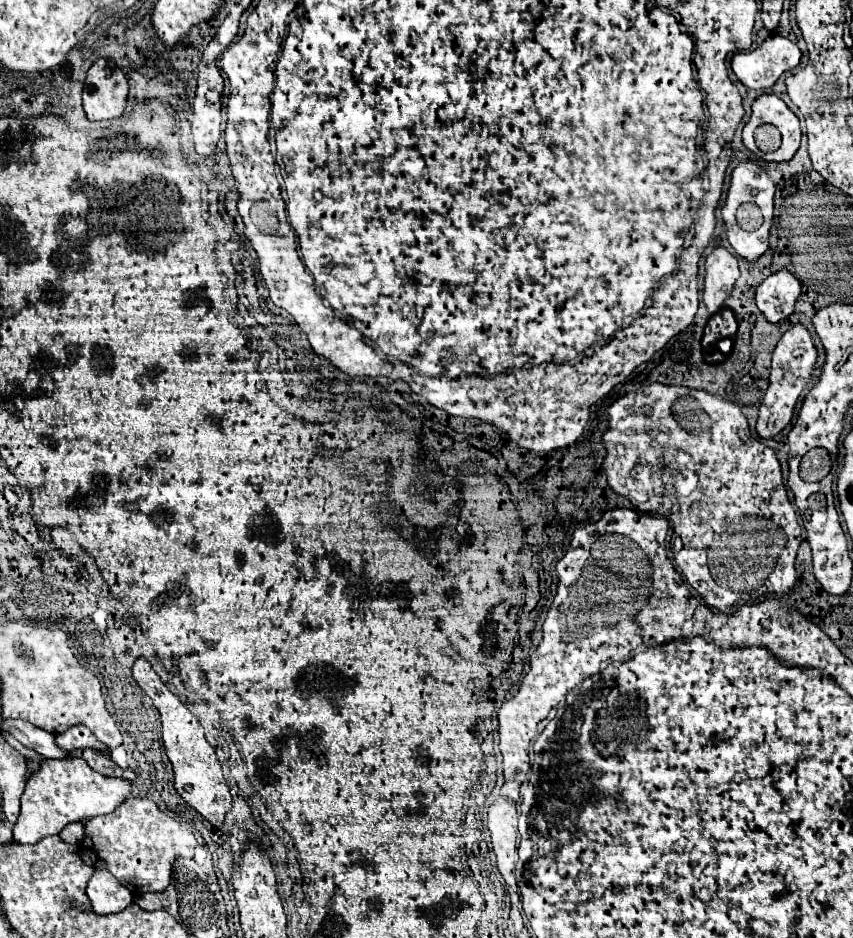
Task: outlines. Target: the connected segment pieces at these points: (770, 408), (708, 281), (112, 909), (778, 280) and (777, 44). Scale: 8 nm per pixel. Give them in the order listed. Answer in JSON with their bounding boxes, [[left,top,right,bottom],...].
[[756,324,818,438],[704,246,740,314],[88,868,134,914],[756,270,800,324],[732,36,800,90]]

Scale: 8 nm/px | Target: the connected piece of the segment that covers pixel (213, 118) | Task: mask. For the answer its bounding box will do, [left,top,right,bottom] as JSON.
[192,100,222,156]

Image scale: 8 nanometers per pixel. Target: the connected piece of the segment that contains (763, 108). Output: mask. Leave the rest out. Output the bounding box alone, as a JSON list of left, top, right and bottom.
[742,94,802,162]

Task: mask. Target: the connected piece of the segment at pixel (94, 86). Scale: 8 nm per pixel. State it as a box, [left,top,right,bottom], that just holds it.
[84,58,128,120]

